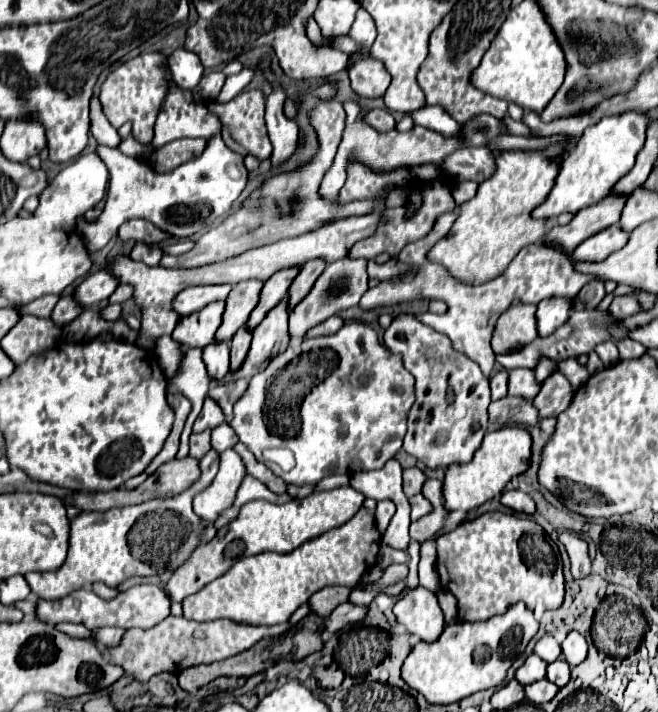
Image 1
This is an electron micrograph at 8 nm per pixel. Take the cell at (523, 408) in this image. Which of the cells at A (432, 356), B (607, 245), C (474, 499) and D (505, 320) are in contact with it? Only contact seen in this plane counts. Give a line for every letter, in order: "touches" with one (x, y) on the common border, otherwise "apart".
A: touches (487, 412)
B: apart
C: touches (514, 425)
D: apart

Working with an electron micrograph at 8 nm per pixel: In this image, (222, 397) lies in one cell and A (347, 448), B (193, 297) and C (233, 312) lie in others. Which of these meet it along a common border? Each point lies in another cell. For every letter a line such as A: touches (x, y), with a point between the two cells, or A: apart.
A: touches (237, 401)
B: apart
C: apart

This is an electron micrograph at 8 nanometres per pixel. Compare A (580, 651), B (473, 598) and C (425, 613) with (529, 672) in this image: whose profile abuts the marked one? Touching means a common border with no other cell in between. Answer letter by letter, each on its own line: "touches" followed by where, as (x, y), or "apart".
A: apart
B: apart
C: apart

